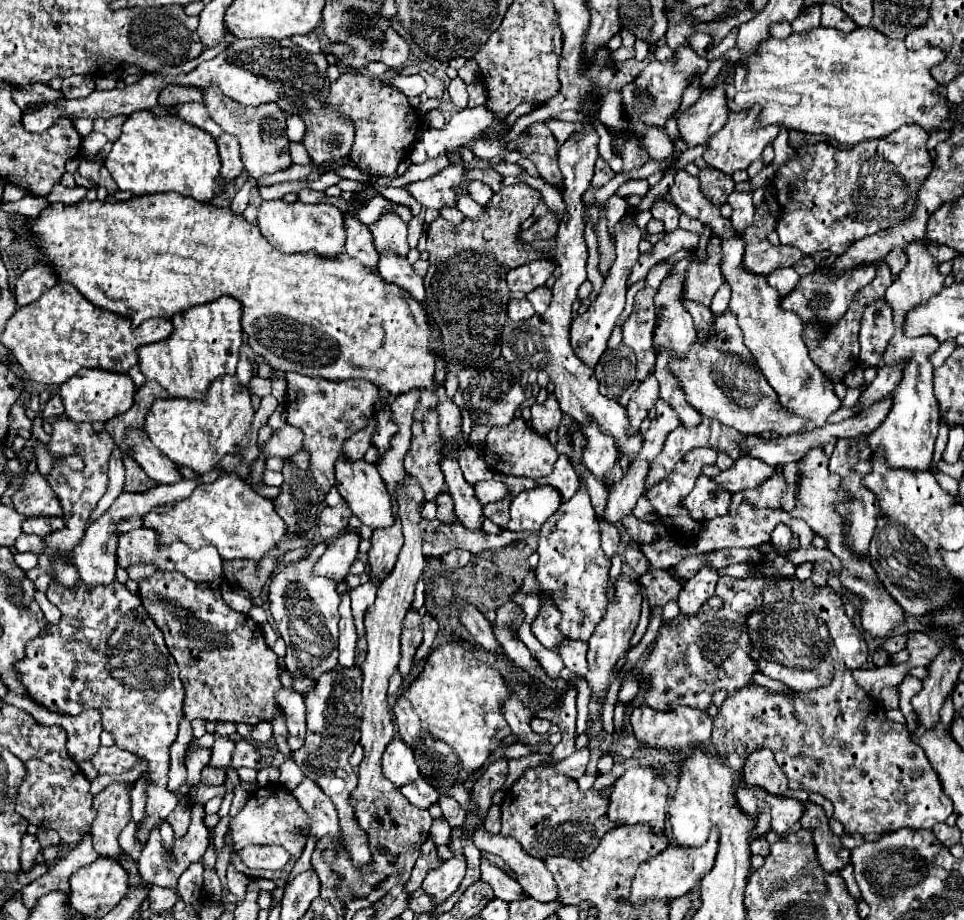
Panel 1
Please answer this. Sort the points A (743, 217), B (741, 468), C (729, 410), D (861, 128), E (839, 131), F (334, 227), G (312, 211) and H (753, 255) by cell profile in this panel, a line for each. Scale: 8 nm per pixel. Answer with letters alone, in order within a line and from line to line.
A
B
C
D E
F G
H

